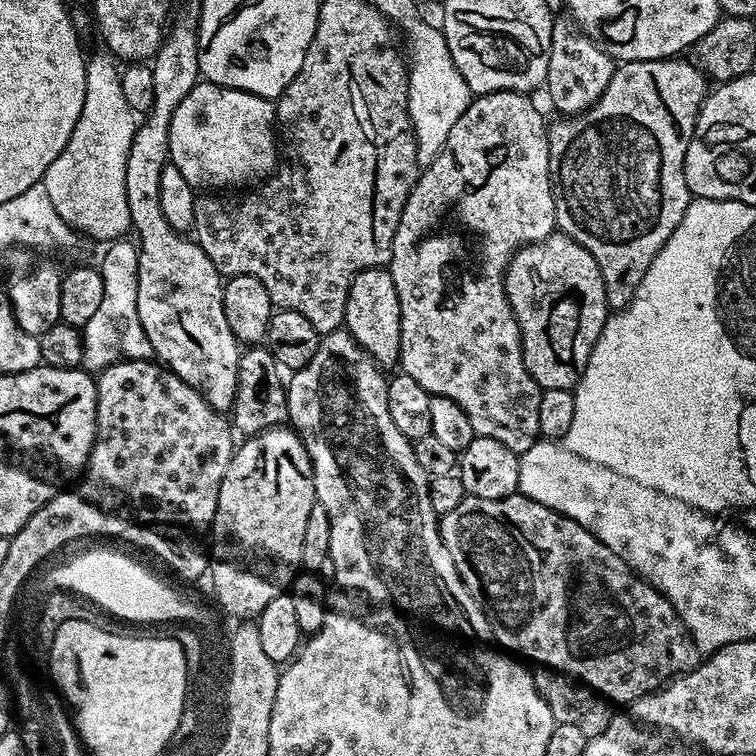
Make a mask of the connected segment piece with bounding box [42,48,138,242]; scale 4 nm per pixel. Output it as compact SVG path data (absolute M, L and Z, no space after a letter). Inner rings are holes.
M108 49L89 55L85 68L87 70L86 100L83 102L82 114L74 128L66 149L47 167L42 183L55 207L72 229L81 235L88 235L96 240L112 242L121 239L131 229L129 200L126 198L126 158L138 124L136 114L122 94L120 72L115 68L116 58Z

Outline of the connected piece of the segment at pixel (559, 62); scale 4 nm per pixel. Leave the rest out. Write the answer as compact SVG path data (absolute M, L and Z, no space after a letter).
M570 14L557 15L552 22L552 41L550 42L550 62L546 89L557 113L564 116L578 116L587 112L610 86L610 78L615 74L618 64L600 45L594 43L578 26Z

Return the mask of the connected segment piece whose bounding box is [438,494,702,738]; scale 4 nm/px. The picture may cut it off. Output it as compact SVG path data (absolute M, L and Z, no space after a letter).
M519 494L506 498L478 498L465 495L462 506L450 510L450 514L439 517L438 523L442 542L446 550L450 550L450 558L454 558L454 566L460 572L466 590L470 590L473 598L480 601L480 607L483 608L488 624L492 627L493 641L503 651L523 658L529 665L537 664L537 668L531 669L532 681L536 684L542 699L550 706L550 714L555 723L578 726L578 730L582 730L582 734L589 738L602 734L602 730L610 726L612 717L617 715L618 710L623 709L620 708L623 704L631 706L644 696L660 691L668 681L683 676L700 663L702 653L692 641L691 634L684 627L672 603L648 581L640 579L622 557L614 554L614 550L610 550L598 538L594 538L590 530L578 526L578 522L574 522L569 516L563 516L561 512L550 510L550 506L542 506L542 502L534 502Z

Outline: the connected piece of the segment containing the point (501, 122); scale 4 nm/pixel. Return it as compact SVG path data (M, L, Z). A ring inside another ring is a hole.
M491 92L473 99L468 105L466 114L462 114L462 118L454 122L453 128L450 129L450 138L446 138L446 146L442 146L438 158L434 158L434 162L421 171L419 180L412 187L406 206L402 210L402 218L398 222L398 230L394 234L394 250L390 265L394 290L398 290L400 303L402 338L400 339L399 371L403 375L414 378L414 382L418 382L418 386L422 386L432 397L445 396L458 402L458 406L462 406L462 410L470 418L470 426L475 430L476 435L494 438L494 442L502 442L502 446L517 454L530 450L530 446L534 446L536 441L541 439L538 406L542 403L540 397L542 390L526 370L518 322L512 313L512 306L504 289L504 272L517 250L544 240L557 231L556 190L550 162L548 124L543 114L536 109L532 99L531 95L522 92Z

